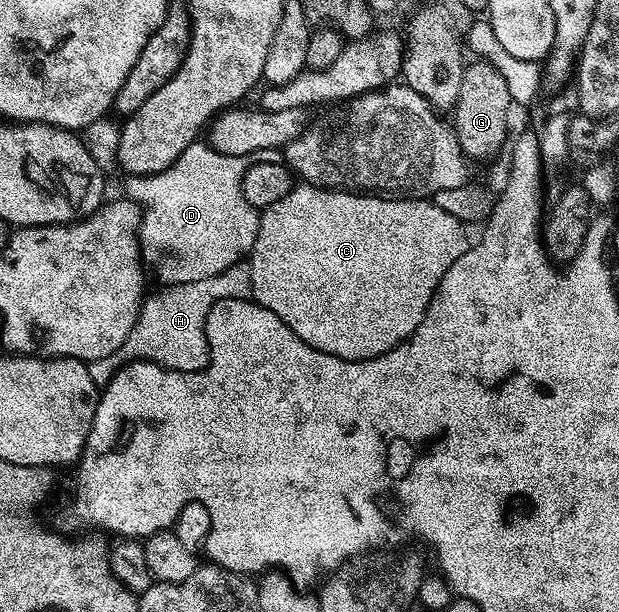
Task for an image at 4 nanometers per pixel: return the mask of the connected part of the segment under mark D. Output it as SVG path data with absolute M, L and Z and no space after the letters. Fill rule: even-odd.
M211 147L197 148L183 151L171 171L150 177L130 176L125 185L124 196L137 202L143 210L139 230L142 262L152 276L154 273L161 280L162 286L195 283L195 279L211 279L211 275L227 271L227 267L248 258L259 231L261 213L243 199L241 186L243 175L251 163L250 158L225 155Z

